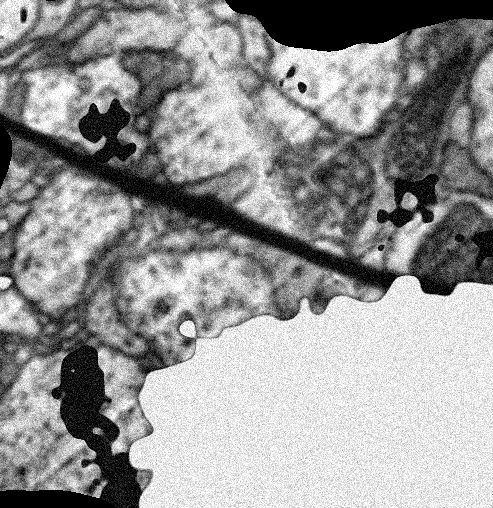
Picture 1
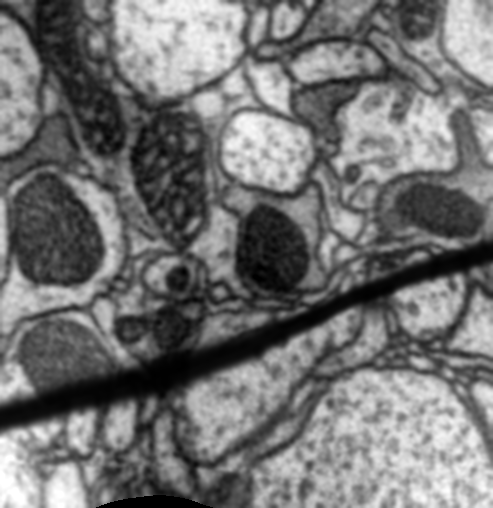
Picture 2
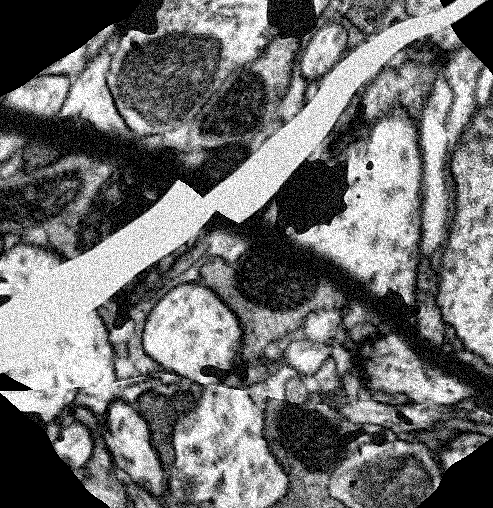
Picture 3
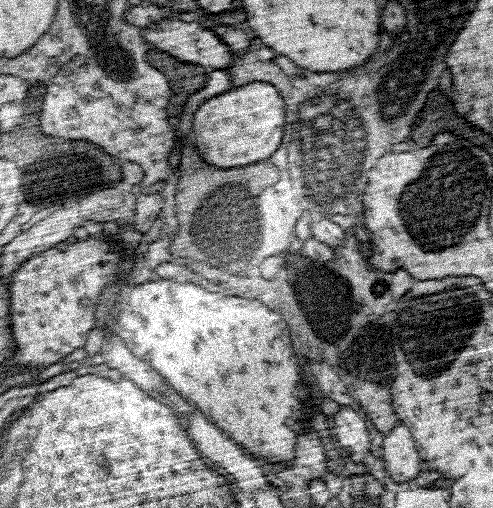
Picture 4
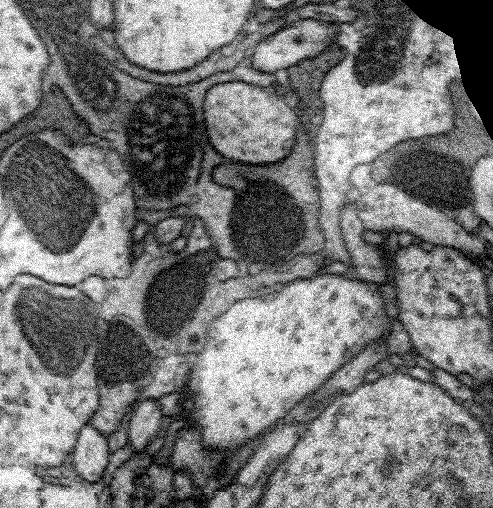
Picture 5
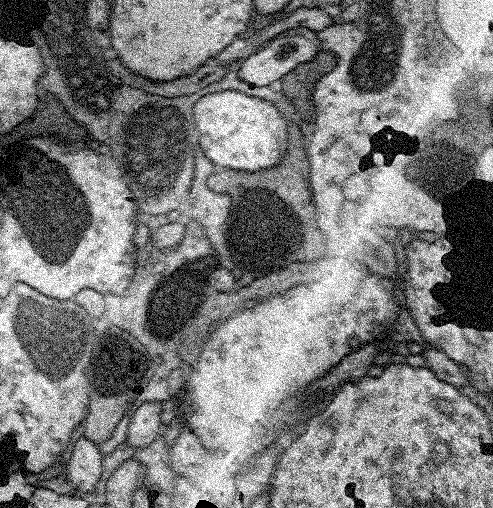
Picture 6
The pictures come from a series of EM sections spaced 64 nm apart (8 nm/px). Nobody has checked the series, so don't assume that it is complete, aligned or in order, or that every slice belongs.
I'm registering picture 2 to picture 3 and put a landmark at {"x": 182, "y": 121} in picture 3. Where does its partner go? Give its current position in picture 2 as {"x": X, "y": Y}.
{"x": 113, "y": 360}

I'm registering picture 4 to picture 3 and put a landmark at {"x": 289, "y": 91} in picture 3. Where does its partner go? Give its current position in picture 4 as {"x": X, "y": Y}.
{"x": 347, "y": 396}

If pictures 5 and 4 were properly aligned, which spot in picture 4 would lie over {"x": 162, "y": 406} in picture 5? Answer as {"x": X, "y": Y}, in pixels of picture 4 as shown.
{"x": 330, "y": 406}

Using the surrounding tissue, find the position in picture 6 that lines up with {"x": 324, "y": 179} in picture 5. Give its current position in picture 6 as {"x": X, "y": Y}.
{"x": 319, "y": 188}

